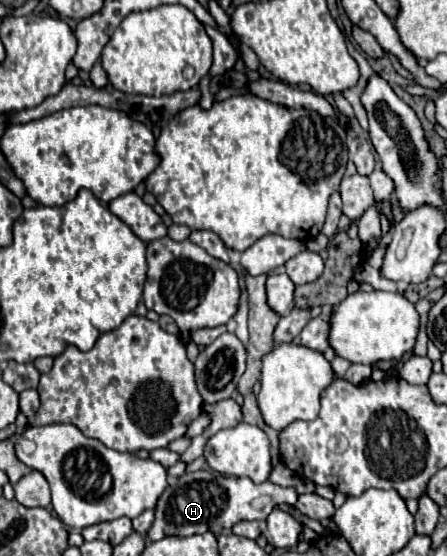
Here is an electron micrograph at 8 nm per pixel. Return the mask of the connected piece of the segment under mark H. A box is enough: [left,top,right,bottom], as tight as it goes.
[146,470,298,540]

